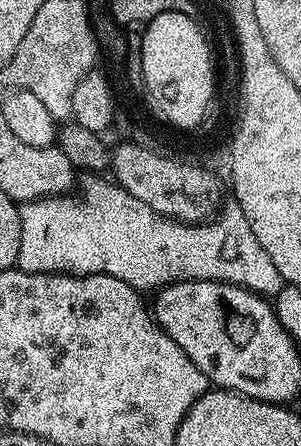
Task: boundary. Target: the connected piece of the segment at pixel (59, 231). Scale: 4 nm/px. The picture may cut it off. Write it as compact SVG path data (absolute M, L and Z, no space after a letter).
M98 175L91 176L89 179L91 181L83 183L82 194L79 197L74 197L75 195L42 197L38 201L25 202L19 208L20 251L18 252L17 268L24 270L25 273L69 273L71 275L107 273L139 291L145 291L145 289L154 291L176 281L225 281L228 285L239 285L241 289L251 289L261 297L273 299L282 289L284 282L280 271L276 271L276 263L272 263L272 259L268 259L268 251L264 251L264 247L260 247L260 242L256 240L256 235L252 235L252 227L248 227L248 219L244 219L244 211L239 207L237 201L227 200L209 223L183 223L173 221L170 217L161 217L159 213L152 211L152 207L148 207L144 203L140 203L140 199L128 195L128 191L124 191L117 183L111 183L109 180L107 180L108 182L101 181L103 178Z

